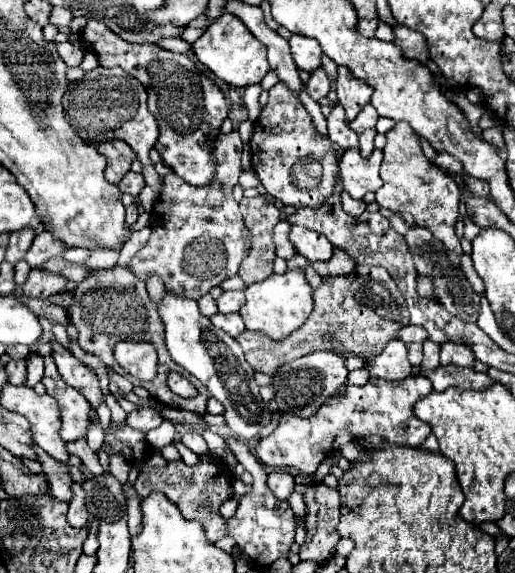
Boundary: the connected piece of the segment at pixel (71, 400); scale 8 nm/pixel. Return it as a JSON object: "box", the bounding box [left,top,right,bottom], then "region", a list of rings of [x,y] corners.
{"box":[42,357,92,441],"region":[[[44,357],[44,365],[46,369],[42,383],[46,387],[46,393],[58,401],[58,409],[60,409],[60,421],[62,421],[60,437],[64,441],[74,441],[84,437],[90,419],[88,415],[92,411],[90,403],[86,401],[86,397],[82,397],[80,391],[72,389],[62,381],[52,357]]]}

